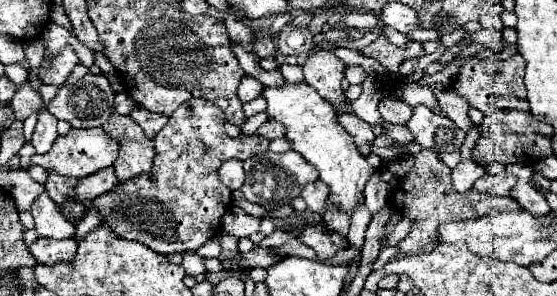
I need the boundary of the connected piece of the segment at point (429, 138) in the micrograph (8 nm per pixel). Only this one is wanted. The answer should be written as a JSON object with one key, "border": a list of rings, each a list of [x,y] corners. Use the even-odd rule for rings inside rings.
{"border":[[[425,105],[413,107],[413,117],[405,123],[409,133],[425,149],[435,149],[437,153],[447,153],[463,145],[465,133],[443,115],[435,115]]]}

